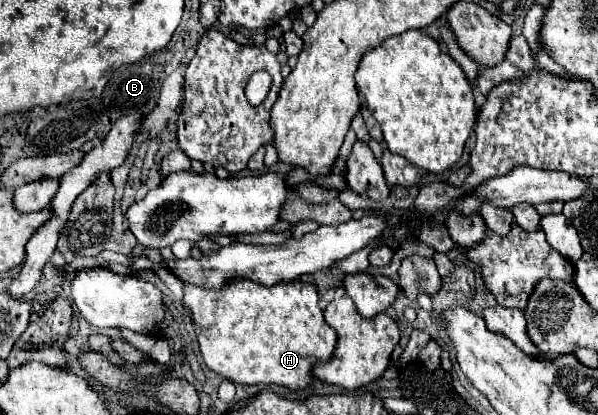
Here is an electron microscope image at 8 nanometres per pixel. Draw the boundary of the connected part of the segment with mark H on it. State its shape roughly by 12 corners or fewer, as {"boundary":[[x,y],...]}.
{"boundary":[[183,282],[207,368],[301,390],[335,350],[315,284]]}

